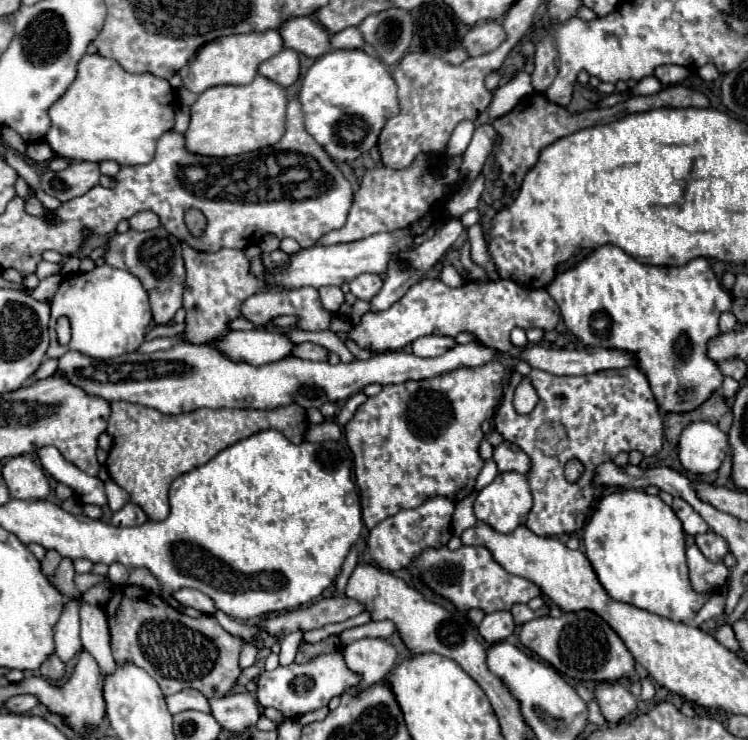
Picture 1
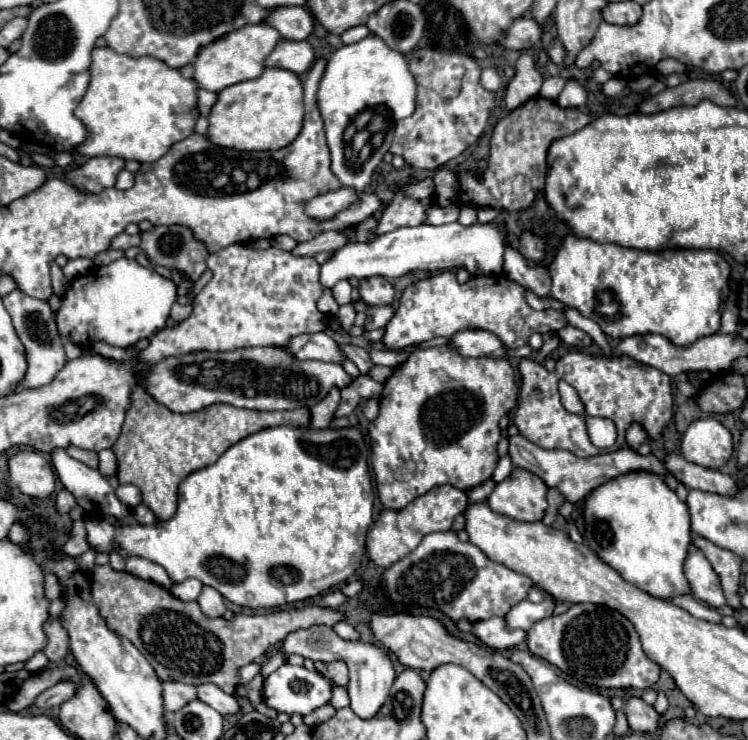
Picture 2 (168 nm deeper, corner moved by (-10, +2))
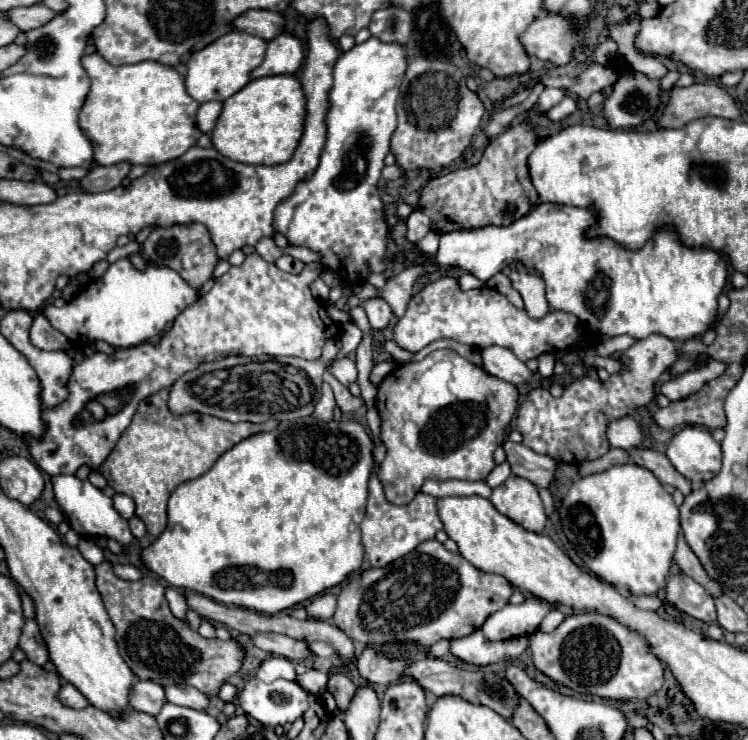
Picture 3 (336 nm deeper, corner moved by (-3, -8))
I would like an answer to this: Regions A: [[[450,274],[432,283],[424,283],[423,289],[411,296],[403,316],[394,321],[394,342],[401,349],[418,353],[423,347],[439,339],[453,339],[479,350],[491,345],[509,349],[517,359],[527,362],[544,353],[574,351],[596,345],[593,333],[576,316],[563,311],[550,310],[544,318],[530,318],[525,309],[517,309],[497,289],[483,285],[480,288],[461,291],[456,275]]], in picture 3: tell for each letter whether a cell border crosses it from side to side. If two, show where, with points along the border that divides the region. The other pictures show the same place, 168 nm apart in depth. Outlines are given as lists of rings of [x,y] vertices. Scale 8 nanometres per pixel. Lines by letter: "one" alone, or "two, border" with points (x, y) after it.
A: one

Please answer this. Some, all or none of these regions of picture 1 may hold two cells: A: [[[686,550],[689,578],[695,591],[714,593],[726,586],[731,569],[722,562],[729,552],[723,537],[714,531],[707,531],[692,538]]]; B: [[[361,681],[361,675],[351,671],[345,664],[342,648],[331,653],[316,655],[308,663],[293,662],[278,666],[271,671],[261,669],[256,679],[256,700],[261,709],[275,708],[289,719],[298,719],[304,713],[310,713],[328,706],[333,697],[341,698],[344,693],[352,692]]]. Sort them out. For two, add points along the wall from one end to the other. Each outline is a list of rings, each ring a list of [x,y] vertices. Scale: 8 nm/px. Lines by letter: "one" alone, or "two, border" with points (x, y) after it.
A: two, border (692, 540), (707, 558), (711, 561), (721, 562)
B: one

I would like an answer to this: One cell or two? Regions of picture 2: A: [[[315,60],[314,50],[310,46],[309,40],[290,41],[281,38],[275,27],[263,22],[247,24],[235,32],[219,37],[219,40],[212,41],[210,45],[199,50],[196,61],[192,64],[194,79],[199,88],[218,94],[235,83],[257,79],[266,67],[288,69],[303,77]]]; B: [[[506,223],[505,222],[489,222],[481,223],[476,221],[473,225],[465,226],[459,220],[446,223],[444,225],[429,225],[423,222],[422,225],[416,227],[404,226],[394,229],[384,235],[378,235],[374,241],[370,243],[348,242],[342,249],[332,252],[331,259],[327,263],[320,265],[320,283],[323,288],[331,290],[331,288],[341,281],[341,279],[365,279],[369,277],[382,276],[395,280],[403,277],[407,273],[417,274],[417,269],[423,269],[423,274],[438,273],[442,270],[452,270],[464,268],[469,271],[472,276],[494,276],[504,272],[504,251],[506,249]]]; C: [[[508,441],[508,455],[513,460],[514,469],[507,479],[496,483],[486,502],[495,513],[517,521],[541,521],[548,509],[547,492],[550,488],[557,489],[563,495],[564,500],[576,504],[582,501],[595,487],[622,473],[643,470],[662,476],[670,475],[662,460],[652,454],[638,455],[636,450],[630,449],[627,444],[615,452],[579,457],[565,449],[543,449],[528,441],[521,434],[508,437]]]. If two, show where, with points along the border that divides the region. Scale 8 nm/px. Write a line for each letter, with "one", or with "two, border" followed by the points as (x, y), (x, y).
A: two, border (282, 38), (264, 59), (266, 66)
B: one
C: two, border (514, 466), (519, 466), (536, 474), (550, 487)

